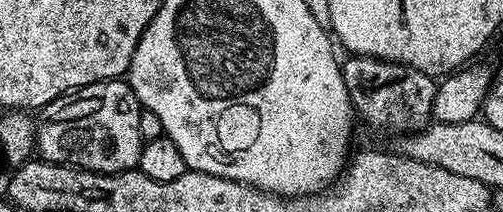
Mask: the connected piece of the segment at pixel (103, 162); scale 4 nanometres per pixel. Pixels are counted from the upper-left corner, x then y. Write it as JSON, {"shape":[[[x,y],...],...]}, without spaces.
{"shape":[[[124,80],[95,82],[42,107],[36,124],[36,150],[45,162],[78,166],[95,174],[117,174],[140,164],[140,101]]]}

